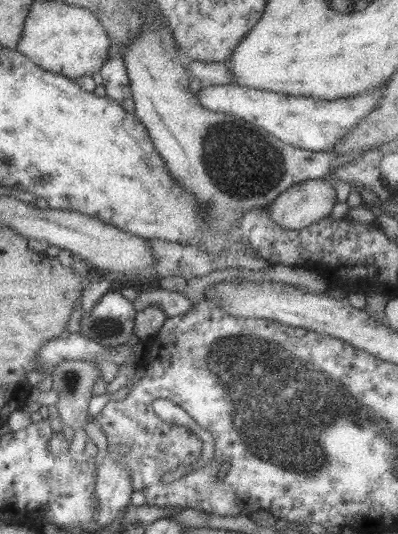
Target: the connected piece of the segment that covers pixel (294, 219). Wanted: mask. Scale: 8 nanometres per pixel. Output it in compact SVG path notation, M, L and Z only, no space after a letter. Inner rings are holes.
M327 177L291 185L268 204L270 220L282 228L302 229L325 218L336 203Z

